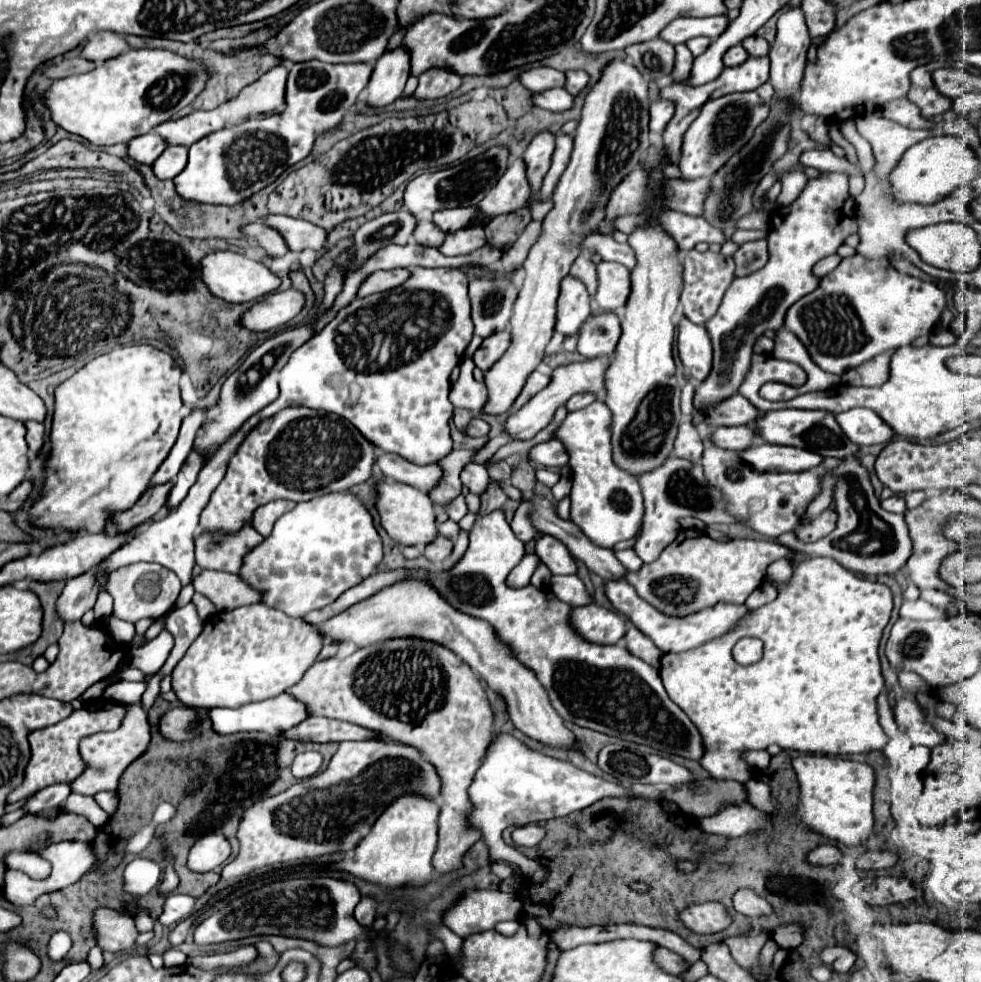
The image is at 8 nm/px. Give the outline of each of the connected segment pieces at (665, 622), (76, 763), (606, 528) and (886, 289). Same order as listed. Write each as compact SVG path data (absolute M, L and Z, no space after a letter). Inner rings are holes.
M606 581L606 597L610 599L610 603L614 605L616 611L624 613L626 617L630 617L630 621L644 631L644 634L650 637L658 649L662 649L662 653L670 653L670 651L688 651L692 647L698 647L710 639L716 639L720 635L724 635L726 631L730 631L734 627L734 623L746 615L746 605L730 605L730 603L718 603L710 609L700 609L696 613L690 613L686 617L670 617L658 609L654 609L652 605L648 605L646 601L642 601L634 587L626 581Z
M114 701L104 703L104 707L100 707L98 703L90 703L82 709L72 711L70 717L66 717L64 721L32 731L28 735L28 743L32 749L32 759L26 765L24 771L24 781L18 785L18 789L10 791L10 797L6 797L6 803L16 803L20 799L30 797L32 793L48 787L48 785L56 785L58 781L74 781L82 771L84 771L84 761L80 759L78 753L78 743L82 737L100 733L100 731L114 731L120 727L122 717L124 717L124 705L114 705Z
M592 403L584 409L570 411L554 431L554 439L566 445L568 465L572 467L570 519L582 529L594 545L612 549L618 541L634 539L640 533L644 505L638 479L618 469L610 451L610 411L604 403ZM576 473L576 479L574 479Z
M854 253L844 257L816 291L788 309L784 327L804 343L818 367L842 375L884 351L928 335L944 309L946 295L934 283L896 271L888 259L866 259Z

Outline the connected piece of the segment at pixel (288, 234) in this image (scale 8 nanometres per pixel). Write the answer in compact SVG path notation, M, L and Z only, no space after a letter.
M266 215L262 219L270 229L278 229L282 233L282 239L286 239L286 245L290 251L302 251L302 249L322 249L326 231L322 227L316 227L302 219L292 219L286 215Z

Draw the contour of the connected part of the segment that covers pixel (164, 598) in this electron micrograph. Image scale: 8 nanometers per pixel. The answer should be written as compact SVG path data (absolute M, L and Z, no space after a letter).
M134 563L128 567L122 567L110 575L108 581L108 593L114 597L114 615L124 621L136 623L144 617L160 617L164 615L172 603L176 601L178 593L182 589L182 583L170 569L158 565L158 563Z

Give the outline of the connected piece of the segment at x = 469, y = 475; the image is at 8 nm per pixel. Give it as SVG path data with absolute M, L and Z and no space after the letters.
M468 465L460 473L460 479L468 487L468 491L474 493L474 495L486 493L486 489L488 489L488 485L492 481L490 475L488 475L488 471L486 471L486 467L482 467L482 465Z

